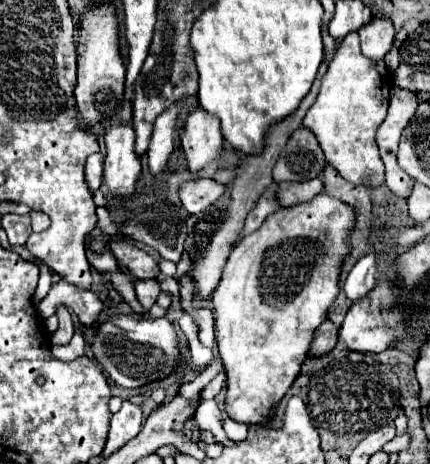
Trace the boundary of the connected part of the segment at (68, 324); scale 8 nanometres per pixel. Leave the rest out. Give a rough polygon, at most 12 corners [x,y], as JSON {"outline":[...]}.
{"outline":[[56,306],[58,330],[52,344],[68,344],[74,324],[66,306]]}

